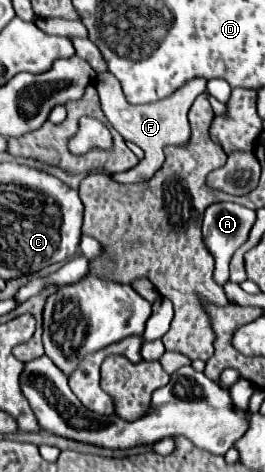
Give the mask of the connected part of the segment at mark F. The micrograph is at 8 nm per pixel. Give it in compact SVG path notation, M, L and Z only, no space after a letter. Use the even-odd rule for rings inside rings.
M107 72L107 74L101 74L101 76L95 78L95 86L97 86L99 98L101 98L101 108L107 116L107 120L111 122L111 126L125 140L135 142L145 152L145 158L133 170L127 170L123 174L113 174L111 178L115 182L119 182L119 184L147 182L163 166L165 146L167 144L185 144L189 140L187 112L191 108L191 102L195 102L195 98L205 92L205 84L207 84L205 80L191 80L189 86L183 86L181 90L177 90L173 94L173 98L169 98L169 100L161 100L161 102L155 102L155 104L145 104L145 106L133 106L133 104L125 102L125 94L121 90L121 84L117 82L117 78L113 78L113 74Z

